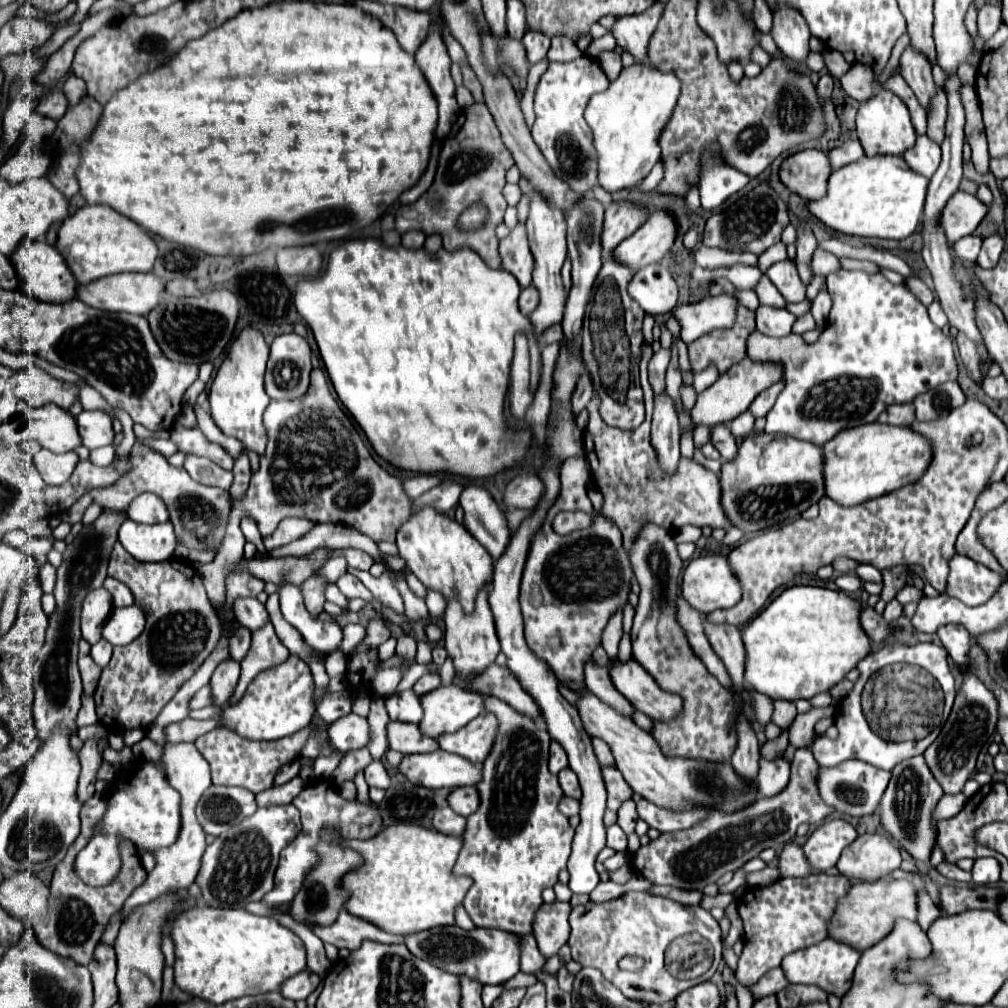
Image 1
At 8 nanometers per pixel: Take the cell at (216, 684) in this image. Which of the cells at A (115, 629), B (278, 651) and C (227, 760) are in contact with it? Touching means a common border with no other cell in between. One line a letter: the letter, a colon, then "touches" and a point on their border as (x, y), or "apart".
A: apart
B: touches (237, 682)
C: apart

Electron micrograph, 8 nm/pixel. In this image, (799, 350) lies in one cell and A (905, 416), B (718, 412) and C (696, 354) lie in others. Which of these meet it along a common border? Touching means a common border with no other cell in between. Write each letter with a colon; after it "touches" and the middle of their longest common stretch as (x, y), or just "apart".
A: touches (892, 405)
B: touches (770, 362)
C: touches (745, 342)

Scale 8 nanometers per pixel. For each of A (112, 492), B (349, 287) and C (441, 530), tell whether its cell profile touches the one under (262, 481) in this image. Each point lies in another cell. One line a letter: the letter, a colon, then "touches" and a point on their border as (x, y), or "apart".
A: touches (228, 518)
B: touches (326, 374)
C: touches (401, 526)

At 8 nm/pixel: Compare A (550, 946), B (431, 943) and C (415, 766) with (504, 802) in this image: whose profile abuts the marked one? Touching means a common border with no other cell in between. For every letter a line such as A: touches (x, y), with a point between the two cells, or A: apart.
A: touches (533, 917)
B: touches (497, 929)
C: touches (481, 774)

